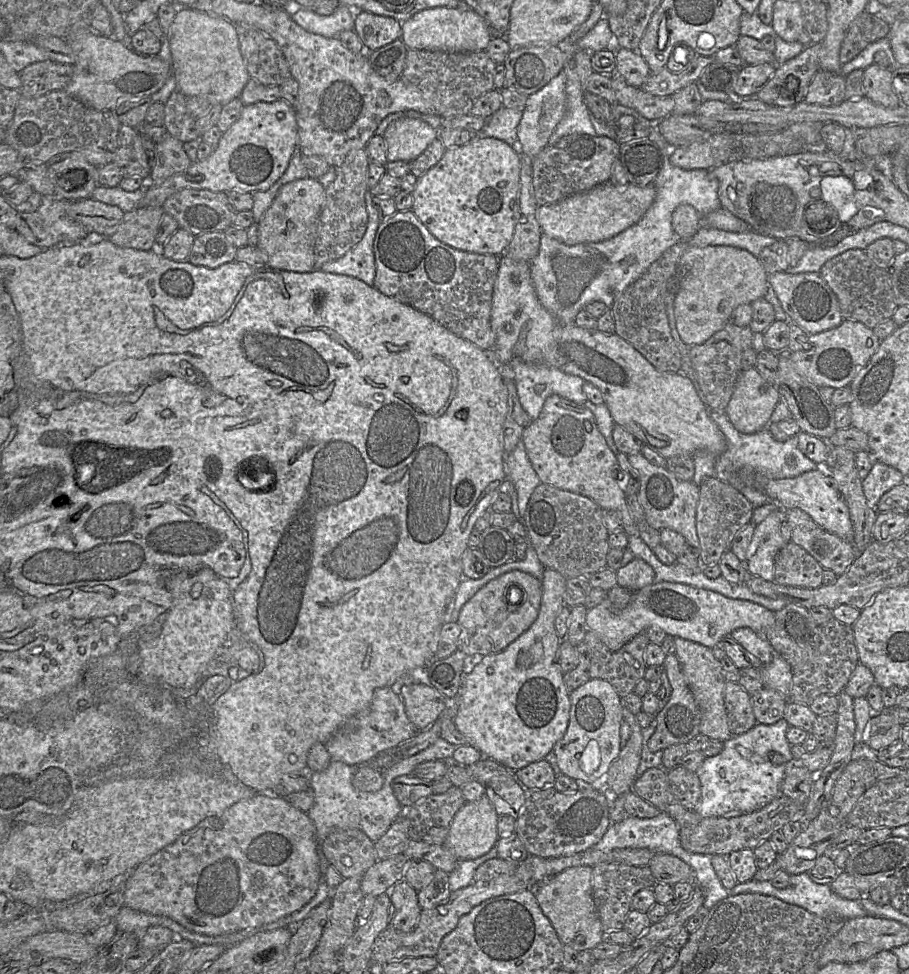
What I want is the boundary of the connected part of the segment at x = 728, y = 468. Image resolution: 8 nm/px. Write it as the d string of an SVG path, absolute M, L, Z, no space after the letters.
M712 411L711 418L723 432L727 441L726 450L715 460L714 478L729 483L752 503L754 511L750 523L759 525L772 512L780 508L763 491L761 480L795 478L805 472L818 469L818 465L799 449L797 435L789 437L785 442L778 442L768 427L754 434L744 434L734 427L726 413Z

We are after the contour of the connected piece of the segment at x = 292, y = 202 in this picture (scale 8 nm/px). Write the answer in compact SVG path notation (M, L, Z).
M310 177L294 180L279 189L271 206L258 222L257 246L267 254L268 267L300 273L314 270L314 245L324 201L325 187Z

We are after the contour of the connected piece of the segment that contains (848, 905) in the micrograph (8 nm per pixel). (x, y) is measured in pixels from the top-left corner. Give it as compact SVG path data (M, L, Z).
M806 872L790 875L789 885L783 889L774 887L771 881L757 881L753 879L745 883L737 883L729 892L730 895L752 893L773 896L783 902L802 907L826 921L870 916L860 904L860 899L848 900L842 898L832 891L830 885L814 882Z

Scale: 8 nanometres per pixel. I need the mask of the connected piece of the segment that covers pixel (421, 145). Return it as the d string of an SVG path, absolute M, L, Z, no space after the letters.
M410 117L393 121L384 131L386 157L390 161L414 161L438 137L438 130L427 122Z

